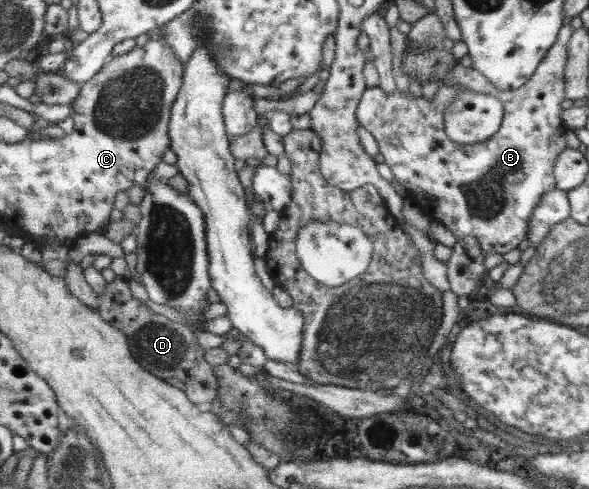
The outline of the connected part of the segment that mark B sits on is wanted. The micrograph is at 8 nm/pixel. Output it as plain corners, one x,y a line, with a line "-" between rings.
564,24
564,26
558,31
556,42
548,49
548,52
544,55
544,58
540,61
540,64
536,67
534,74
522,85
520,88
514,90
500,90
492,84
488,78
483,74
480,74
478,70
474,67
464,67
460,63
453,66
453,69
449,72
449,78
451,82
457,86
457,88
467,88
467,90
473,90
474,92
491,94
498,98
503,104
503,122
501,123
500,129
496,134
493,134
490,138
486,139
484,142
477,142
475,144
458,144
446,136
445,126
444,126
444,111
446,107
455,99
457,96
457,90
454,87
447,87
442,85
431,101
428,101
425,97
416,98
410,91
402,92
396,88
396,90
391,94
387,95
382,88
378,87
367,87
363,92
361,101
357,106
355,112
355,118
358,125
362,126
364,129
368,130
370,134
376,139
379,146
379,152
385,158
385,163
391,168
394,178
399,182
399,184
405,188
408,192
408,197
413,200
420,209
423,210
424,214
427,214
432,221
437,221
446,227
455,238
460,238
461,236
473,236
478,239
479,247
482,252
487,254
504,254
510,252
517,248
518,244
524,240
527,236
527,228
529,226
529,218
532,216
534,207
541,201
542,195
545,192
556,189
556,179
554,178
553,168
558,155
567,147
564,141
564,134
568,128
562,122
562,111
564,110
560,103
566,98
564,94
564,73
566,70
567,63
567,50
570,37
572,36
573,30
570,24

